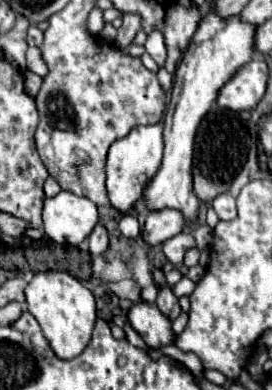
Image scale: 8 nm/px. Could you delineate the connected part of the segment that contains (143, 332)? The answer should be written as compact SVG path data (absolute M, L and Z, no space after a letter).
M135 303L127 319L151 349L159 349L175 341L171 319L159 313L151 303Z

